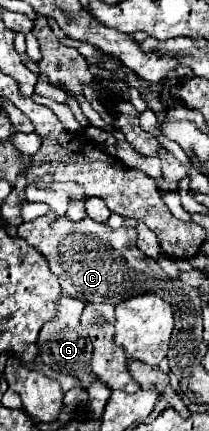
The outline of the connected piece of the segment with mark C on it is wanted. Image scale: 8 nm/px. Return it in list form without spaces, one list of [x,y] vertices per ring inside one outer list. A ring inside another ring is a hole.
[[[51,210],[43,218],[23,222],[19,226],[19,236],[47,258],[49,268],[59,278],[65,296],[83,302],[107,302],[117,306],[133,296],[149,292],[159,294],[159,280],[153,278],[153,268],[157,268],[157,262],[143,256],[137,248],[137,232],[133,228],[121,226],[119,230],[113,230],[107,224],[93,222],[91,218],[71,222],[67,216],[57,218]]]

